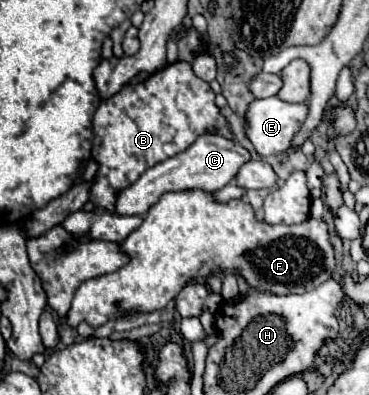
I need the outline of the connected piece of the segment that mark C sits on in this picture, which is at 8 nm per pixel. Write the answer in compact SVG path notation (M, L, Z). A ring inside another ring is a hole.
M203 133L195 139L195 143L177 153L175 157L169 157L153 167L149 167L133 185L121 189L117 193L115 201L115 215L145 215L157 199L169 191L187 191L187 189L203 189L203 191L217 191L223 189L227 183L235 179L241 165L251 161L251 151L247 151L237 141L231 141L223 135L209 135Z

